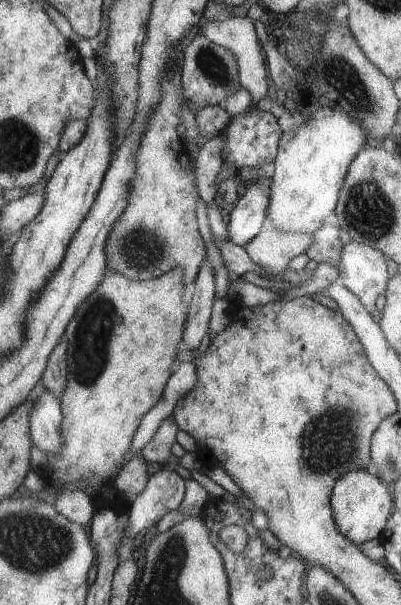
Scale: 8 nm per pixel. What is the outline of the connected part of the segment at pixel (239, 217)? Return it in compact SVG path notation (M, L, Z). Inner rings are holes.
M272 175L243 185L243 194L230 215L230 241L243 247L250 243L269 223L267 211L270 203Z

